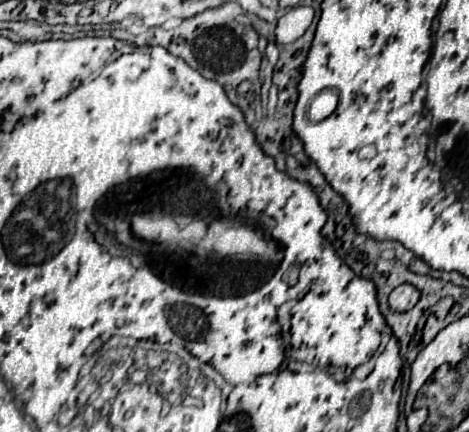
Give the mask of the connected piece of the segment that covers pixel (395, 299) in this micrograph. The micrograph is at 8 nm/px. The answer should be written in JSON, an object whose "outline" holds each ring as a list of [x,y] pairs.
{"outline":[[[404,283],[404,285],[398,285],[390,293],[388,303],[390,303],[390,307],[394,311],[408,311],[408,309],[412,309],[418,303],[418,299],[420,299],[420,291],[414,285]]]}

